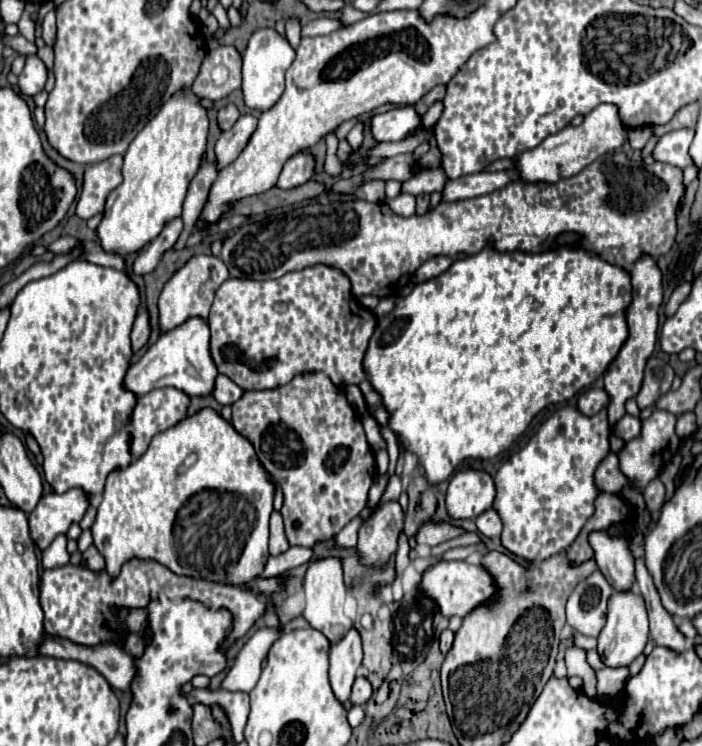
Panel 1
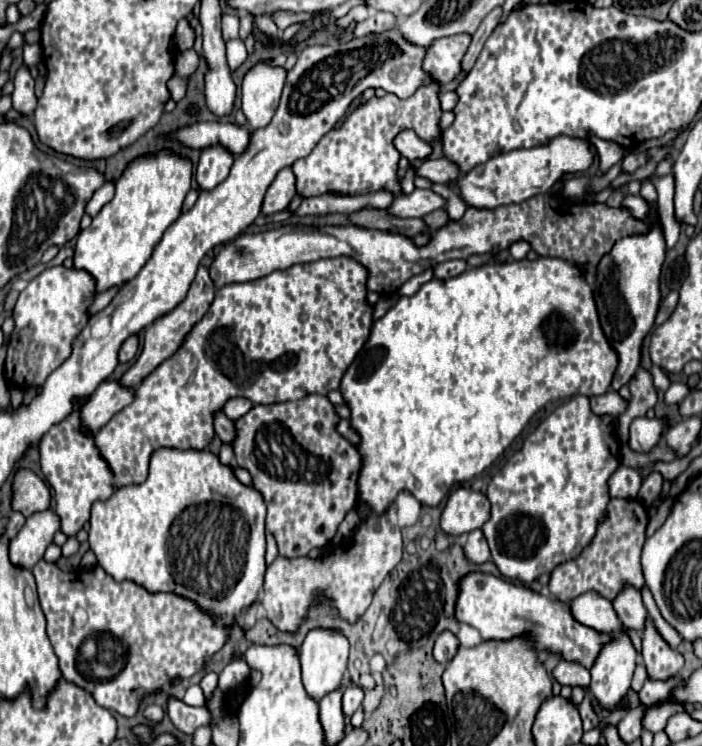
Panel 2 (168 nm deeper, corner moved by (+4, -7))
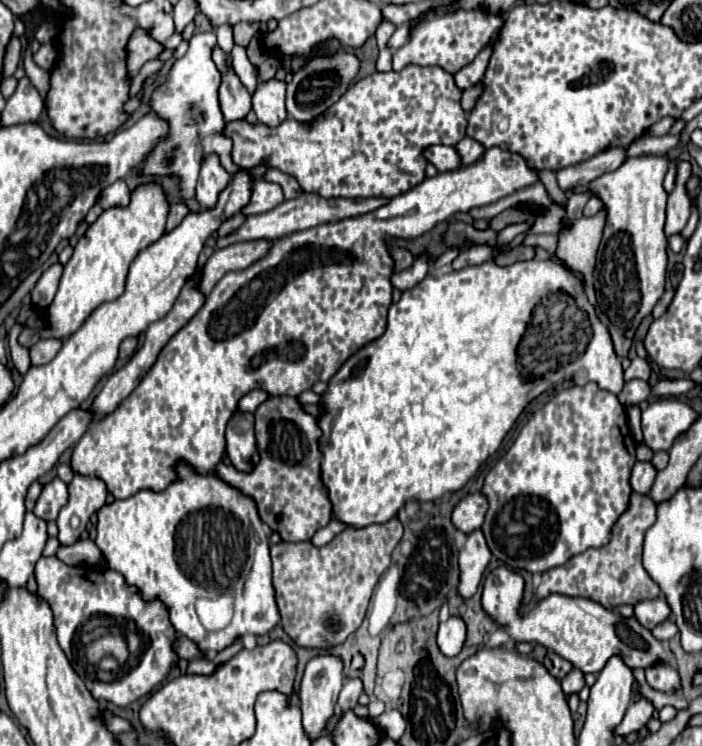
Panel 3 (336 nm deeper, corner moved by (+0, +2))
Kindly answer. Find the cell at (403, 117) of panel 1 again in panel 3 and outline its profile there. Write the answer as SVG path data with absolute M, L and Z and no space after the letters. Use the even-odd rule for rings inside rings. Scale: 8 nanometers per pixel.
M433 145L429 149L425 149L425 157L437 167L437 171L445 173L445 171L457 171L461 167L461 159L459 153L455 151L455 147L447 147L447 145Z

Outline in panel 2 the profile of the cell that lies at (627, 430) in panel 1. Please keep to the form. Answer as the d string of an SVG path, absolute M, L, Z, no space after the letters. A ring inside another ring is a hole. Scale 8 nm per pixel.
M635 418L629 428L629 448L649 452L663 436L665 422L659 418Z

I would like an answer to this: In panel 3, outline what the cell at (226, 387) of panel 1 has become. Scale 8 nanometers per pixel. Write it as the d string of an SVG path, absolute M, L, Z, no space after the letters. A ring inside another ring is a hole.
M253 389L251 393L247 393L247 395L241 399L239 409L241 409L241 411L249 411L249 413L253 413L253 411L255 411L267 397L269 397L269 395L267 395L263 389Z

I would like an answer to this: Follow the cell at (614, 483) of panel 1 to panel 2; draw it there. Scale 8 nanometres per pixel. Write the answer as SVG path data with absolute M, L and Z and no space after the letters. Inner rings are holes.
M621 464L611 474L611 480L607 482L607 486L609 486L611 498L635 498L639 492L639 486L641 486L641 476L635 468Z

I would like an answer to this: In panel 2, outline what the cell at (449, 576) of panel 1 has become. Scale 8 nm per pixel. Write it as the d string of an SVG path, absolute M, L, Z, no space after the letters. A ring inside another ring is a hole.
M469 572L459 580L459 600L455 602L457 622L465 622L479 630L483 640L507 640L523 632L537 640L537 648L547 648L561 654L565 660L577 660L591 668L601 646L611 640L609 634L599 634L571 618L569 604L541 596L525 585L485 574Z

